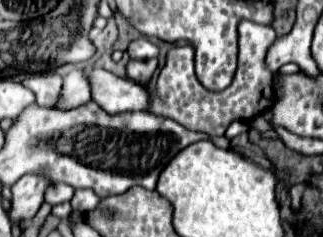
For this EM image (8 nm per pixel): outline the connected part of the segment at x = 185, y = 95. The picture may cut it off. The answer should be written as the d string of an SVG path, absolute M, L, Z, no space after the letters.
M241 20L239 22L239 66L231 88L225 88L221 92L211 92L197 80L193 70L193 48L189 44L173 46L159 74L157 90L153 92L149 112L173 118L175 122L183 124L189 130L201 130L211 136L223 136L227 126L233 120L251 120L253 116L263 114L275 104L271 74L263 66L265 52L273 44L273 40L275 36L269 26L255 24L251 20Z

